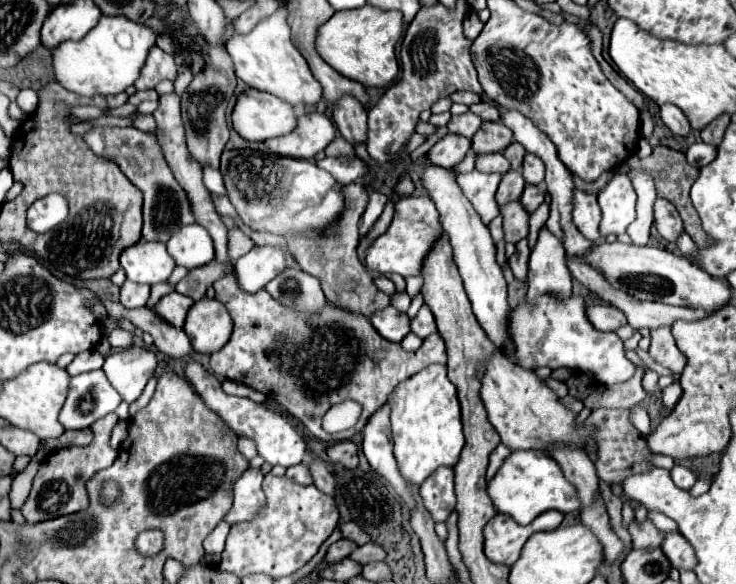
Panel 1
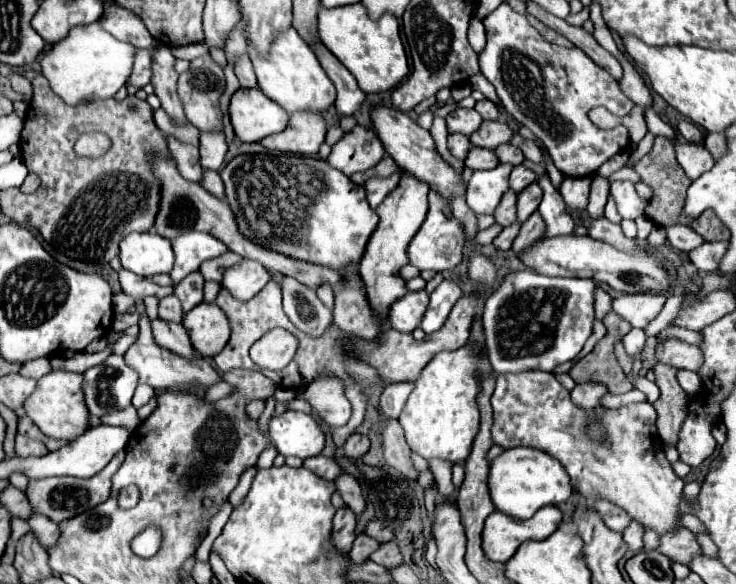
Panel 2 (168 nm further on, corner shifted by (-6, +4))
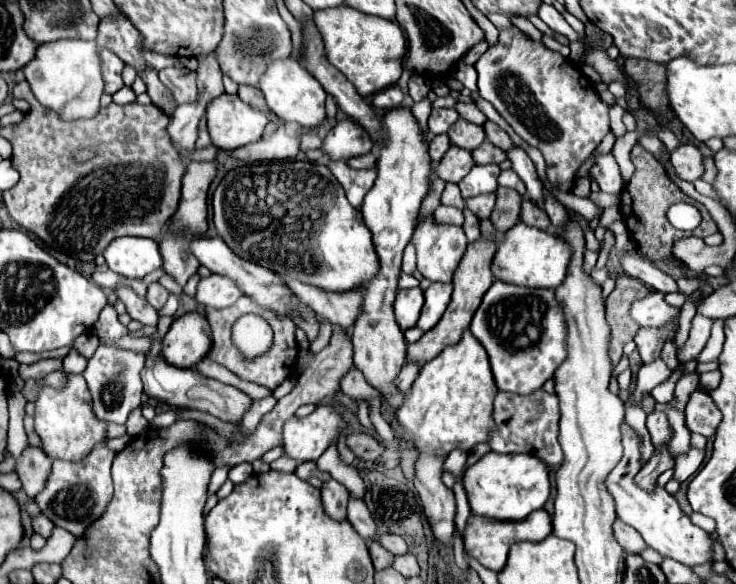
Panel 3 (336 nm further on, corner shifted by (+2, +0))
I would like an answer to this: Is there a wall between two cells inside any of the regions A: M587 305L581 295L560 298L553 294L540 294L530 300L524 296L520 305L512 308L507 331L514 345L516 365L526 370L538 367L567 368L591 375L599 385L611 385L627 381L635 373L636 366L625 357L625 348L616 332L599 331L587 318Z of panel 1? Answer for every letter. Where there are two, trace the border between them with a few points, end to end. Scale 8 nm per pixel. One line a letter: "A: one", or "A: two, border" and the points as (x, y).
A: one

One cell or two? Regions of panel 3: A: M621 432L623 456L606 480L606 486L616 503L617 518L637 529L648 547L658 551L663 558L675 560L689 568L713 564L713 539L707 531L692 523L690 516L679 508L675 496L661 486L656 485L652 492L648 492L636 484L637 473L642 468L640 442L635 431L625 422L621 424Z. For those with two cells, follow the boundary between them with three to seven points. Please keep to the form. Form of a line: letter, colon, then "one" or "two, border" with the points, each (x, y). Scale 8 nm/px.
A: one

